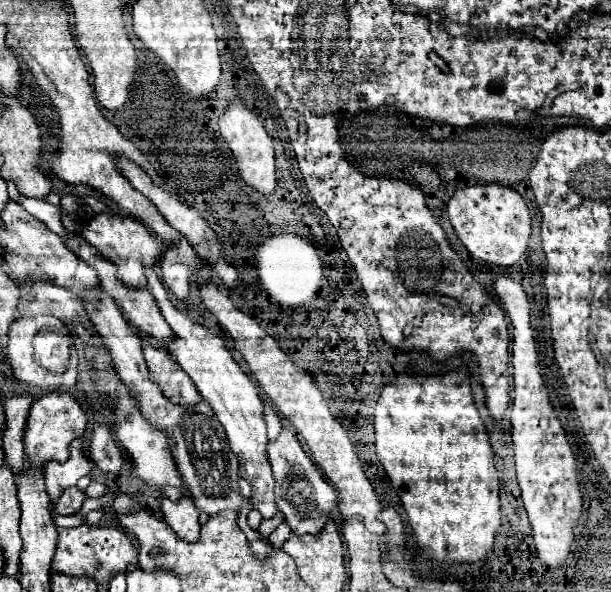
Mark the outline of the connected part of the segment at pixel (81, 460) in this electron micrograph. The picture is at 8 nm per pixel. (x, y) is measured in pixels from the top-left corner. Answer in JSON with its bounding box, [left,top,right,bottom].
[46,438,92,500]

